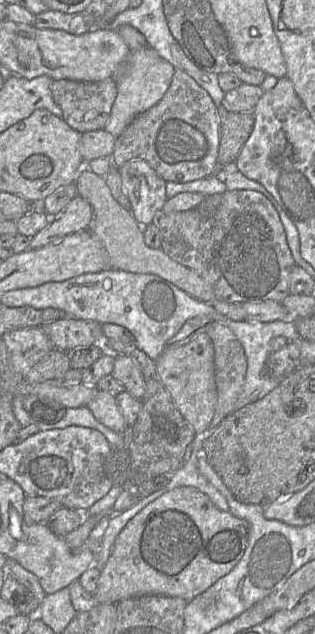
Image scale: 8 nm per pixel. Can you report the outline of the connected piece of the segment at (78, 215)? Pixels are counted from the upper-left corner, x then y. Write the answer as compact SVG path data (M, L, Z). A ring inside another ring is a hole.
M76 195L57 217L51 217L46 228L31 238L29 248L38 249L56 243L67 235L88 230L92 216L90 203Z

